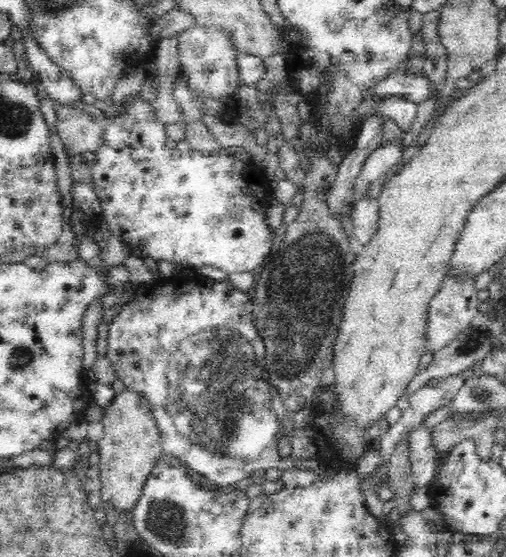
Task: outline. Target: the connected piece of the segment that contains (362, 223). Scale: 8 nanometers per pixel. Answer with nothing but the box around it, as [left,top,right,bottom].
[353,197,380,244]

